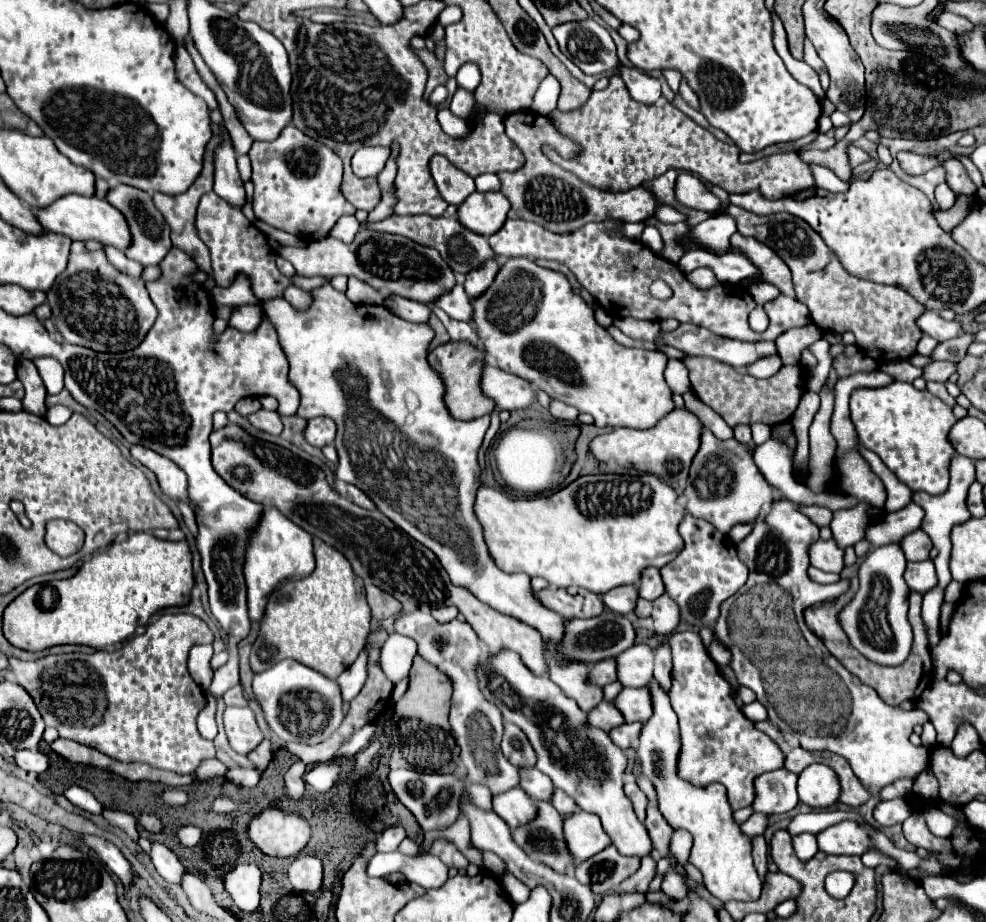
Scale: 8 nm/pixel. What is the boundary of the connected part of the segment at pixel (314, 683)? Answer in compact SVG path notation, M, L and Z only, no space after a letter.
M282 660L282 662L278 662L276 666L272 666L270 670L260 672L260 674L254 676L254 694L256 694L256 700L260 702L260 706L262 706L262 710L264 710L264 716L266 716L268 726L270 726L270 728L278 734L278 738L282 738L284 742L298 740L298 736L292 736L292 734L280 724L280 720L278 720L278 716L280 716L280 700L282 700L284 694L288 694L288 692L298 692L298 690L318 692L320 696L324 696L324 700L328 700L328 702L332 704L332 716L330 716L328 726L324 728L324 732L316 732L316 736L304 738L304 742L308 742L308 744L316 744L316 742L326 740L326 738L342 724L342 720L344 720L342 698L340 698L340 686L338 686L336 680L326 678L324 674L320 674L320 672L316 672L316 670L312 670L312 668L304 666L304 664L300 664L300 662L296 662L296 660Z

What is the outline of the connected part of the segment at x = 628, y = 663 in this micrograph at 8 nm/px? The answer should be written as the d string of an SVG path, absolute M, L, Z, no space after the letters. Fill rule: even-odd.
M636 644L618 658L618 680L624 686L646 686L654 676L654 650L648 644Z

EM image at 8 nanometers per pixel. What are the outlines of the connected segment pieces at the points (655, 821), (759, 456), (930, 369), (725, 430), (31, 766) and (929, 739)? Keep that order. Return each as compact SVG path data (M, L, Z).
M648 808L648 816L646 816L646 828L648 834L652 836L654 848L658 850L660 858L672 858L670 852L670 838L672 838L672 828L666 824L666 820L660 816L658 808Z
M770 438L762 446L752 448L752 458L754 458L756 466L766 476L766 482L772 484L772 488L780 496L794 500L802 506L804 504L824 504L830 510L838 510L838 508L848 506L850 496L842 496L842 494L834 494L834 492L814 494L802 482L792 478L792 474L790 474L792 458L790 456L792 456L792 450L776 438Z
M936 360L932 364L928 364L924 368L924 380L936 380L936 382L944 382L950 378L950 374L954 374L958 368L956 362L950 360Z
M691 391L683 394L682 397L684 402L686 402L686 408L688 408L690 412L694 412L694 414L700 418L700 422L702 422L718 440L734 438L732 428L730 428L730 426L728 426L712 408L708 408L702 400L698 400Z
M18 750L14 754L14 762L22 770L36 772L36 774L42 774L48 768L48 758L38 750Z
M926 722L924 724L924 730L922 730L922 734L920 734L920 738L922 738L922 746L924 748L932 748L932 746L936 746L936 730L932 728L932 724L930 722Z

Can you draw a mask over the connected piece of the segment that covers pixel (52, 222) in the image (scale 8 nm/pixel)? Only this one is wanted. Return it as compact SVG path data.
M66 194L58 198L54 204L40 208L36 212L36 220L42 224L44 230L52 230L58 234L64 234L72 240L100 240L106 246L116 246L120 250L128 248L130 232L128 224L124 224L124 216L116 212L106 200L100 200L96 196L80 196L80 194Z

